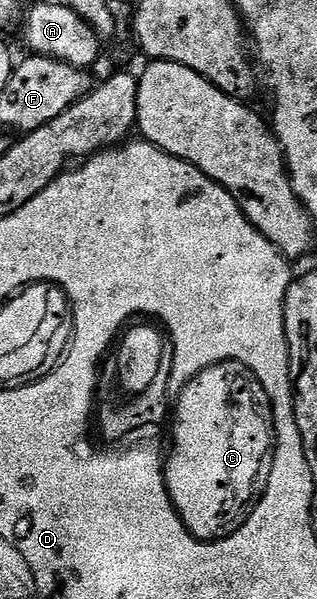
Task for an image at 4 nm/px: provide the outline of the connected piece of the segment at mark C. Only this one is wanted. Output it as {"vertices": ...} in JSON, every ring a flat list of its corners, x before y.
{"vertices":[[226,360,210,364,203,372,190,377,184,383,179,399,174,401,173,408,175,429,171,432,171,453,165,456,167,492,183,524,196,540,224,540,247,521,256,503,257,489,273,451,271,403,261,382,244,364]]}

